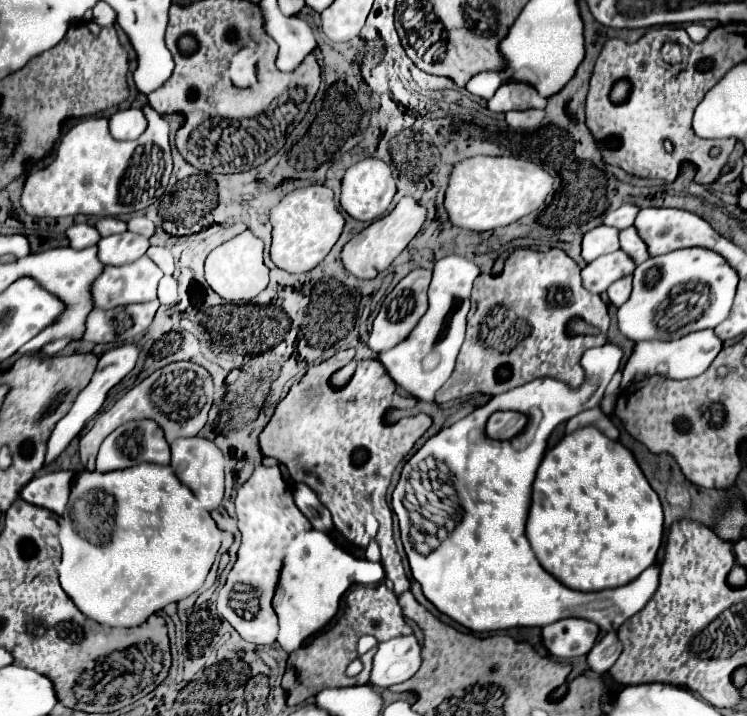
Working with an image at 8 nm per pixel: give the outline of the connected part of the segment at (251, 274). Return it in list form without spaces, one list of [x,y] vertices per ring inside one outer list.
[[[250,231],[232,237],[230,241],[210,251],[206,261],[206,271],[204,271],[206,281],[222,299],[230,303],[252,301],[268,285],[268,267],[262,261],[262,251],[264,251],[264,243],[258,237],[254,237]]]

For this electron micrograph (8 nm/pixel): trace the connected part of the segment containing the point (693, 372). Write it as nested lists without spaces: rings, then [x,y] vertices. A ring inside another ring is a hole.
[[[714,329],[688,333],[678,341],[660,341],[660,375],[683,380],[702,375],[722,349]]]

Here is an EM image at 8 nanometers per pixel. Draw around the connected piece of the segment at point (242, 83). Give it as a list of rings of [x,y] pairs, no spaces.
[[[250,43],[234,55],[229,67],[231,79],[236,87],[248,87],[256,75],[256,47]]]

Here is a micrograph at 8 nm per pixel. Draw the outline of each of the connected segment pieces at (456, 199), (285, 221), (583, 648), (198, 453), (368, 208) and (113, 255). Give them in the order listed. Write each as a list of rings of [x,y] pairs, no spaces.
[[[470,157],[454,165],[444,207],[450,223],[470,231],[488,231],[510,225],[544,205],[552,177],[538,165],[514,157]]]
[[[310,185],[290,191],[270,211],[270,223],[272,223],[270,259],[274,261],[274,265],[288,273],[306,273],[314,269],[330,253],[330,249],[334,247],[342,233],[344,217],[334,205],[332,189],[324,185]]]
[[[570,617],[546,625],[542,629],[542,643],[554,657],[580,657],[592,649],[598,631],[598,625],[588,619]]]
[[[200,437],[178,439],[170,447],[172,447],[172,469],[176,477],[186,487],[190,487],[190,491],[196,495],[196,499],[206,511],[218,509],[224,497],[224,457],[220,449],[208,439],[200,439]]]
[[[364,159],[352,165],[342,179],[340,207],[358,221],[374,221],[388,209],[392,197],[396,193],[396,181],[392,175],[392,167],[380,159]]]
[[[136,233],[110,235],[98,241],[98,259],[104,265],[126,265],[140,259],[148,249],[148,239]]]

